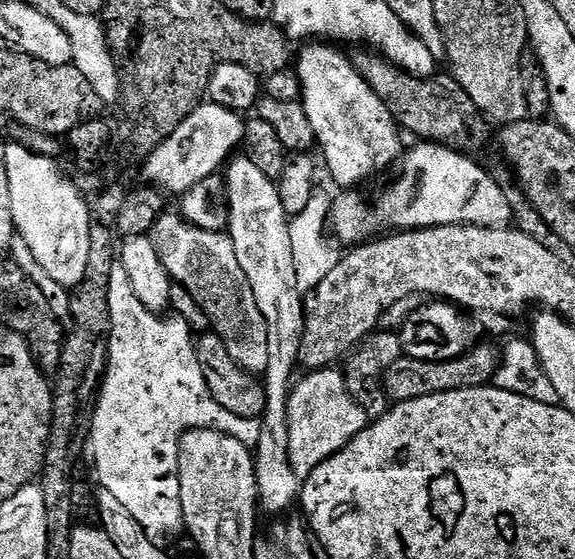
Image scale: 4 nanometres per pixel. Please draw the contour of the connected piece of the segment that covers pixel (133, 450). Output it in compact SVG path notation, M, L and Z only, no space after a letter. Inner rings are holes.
M116 265L113 272L110 273L110 281L108 282L108 308L110 309L110 327L106 331L106 343L108 339L108 372L104 375L104 384L98 387L98 398L94 403L94 410L91 418L91 434L90 434L90 453L92 449L92 463L96 466L96 475L100 478L99 486L105 491L114 493L115 499L126 508L134 517L134 521L138 521L138 525L142 525L142 529L151 539L164 541L167 535L181 534L185 530L183 513L182 513L182 497L180 496L179 485L179 445L180 439L183 438L188 431L192 430L214 430L218 433L229 435L230 437L240 439L242 445L255 448L258 437L260 436L260 419L243 419L238 417L238 413L230 413L230 409L226 409L222 405L218 405L213 388L208 388L208 379L204 376L204 367L200 364L200 359L196 356L196 347L192 344L194 332L188 327L187 321L179 317L171 317L166 319L163 314L156 314L146 307L138 299L134 288L130 283L130 278L126 275L126 270L120 265Z

